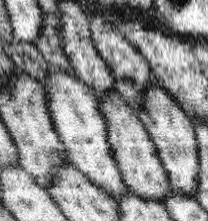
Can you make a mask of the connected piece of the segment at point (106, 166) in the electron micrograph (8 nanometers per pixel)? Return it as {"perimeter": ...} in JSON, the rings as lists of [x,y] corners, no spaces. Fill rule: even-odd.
{"perimeter":[[[53,66],[42,85],[47,92],[47,104],[49,104],[53,128],[61,144],[65,146],[66,157],[68,157],[66,160],[85,173],[91,182],[111,193],[115,199],[118,199],[120,195],[125,195],[129,189],[123,181],[121,170],[118,169],[113,159],[106,123],[99,110],[99,97],[92,87],[87,86],[74,75],[60,71],[59,68]]]}

